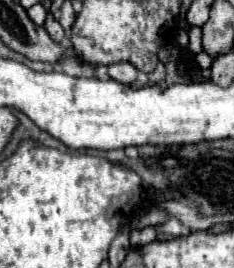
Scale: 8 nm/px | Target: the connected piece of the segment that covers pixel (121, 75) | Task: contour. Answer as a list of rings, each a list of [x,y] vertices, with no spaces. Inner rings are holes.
[[[114,63],[108,67],[108,75],[112,79],[116,79],[118,83],[128,83],[132,85],[136,81],[136,75],[138,75],[138,69],[130,63]]]

